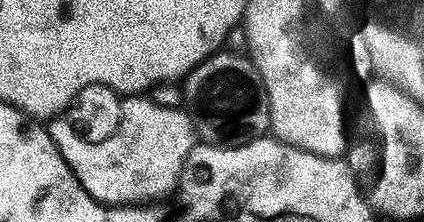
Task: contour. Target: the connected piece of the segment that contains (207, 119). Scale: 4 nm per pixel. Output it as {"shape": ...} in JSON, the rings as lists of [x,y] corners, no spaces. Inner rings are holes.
{"shape":[[[221,50],[193,68],[183,84],[184,96],[188,99],[187,111],[199,121],[203,135],[205,132],[208,135],[205,137],[211,143],[225,148],[237,148],[269,135],[272,123],[266,86],[262,82],[262,74],[258,74],[255,64],[247,55],[240,55],[233,50]]]}

